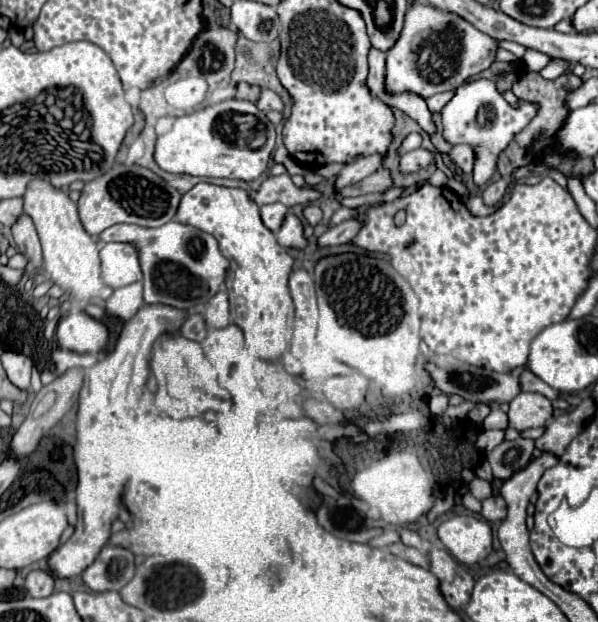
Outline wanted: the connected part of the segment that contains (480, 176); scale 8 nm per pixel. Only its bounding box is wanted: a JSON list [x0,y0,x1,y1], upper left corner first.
[442,80,538,186]

